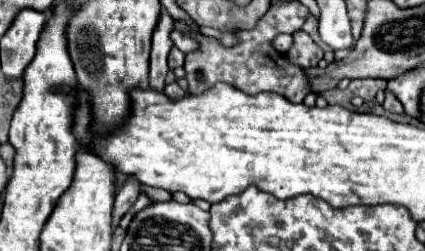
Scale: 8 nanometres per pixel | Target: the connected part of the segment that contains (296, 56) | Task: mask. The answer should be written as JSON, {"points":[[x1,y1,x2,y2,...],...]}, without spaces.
{"points":[[300,30,300,32,294,34,294,44,292,44,292,48,286,52,286,58,288,58,292,64,300,66,300,68,316,66,316,64,322,60,322,56,324,56,322,48,320,48,318,44,314,44,314,40,312,40,304,30]]}

